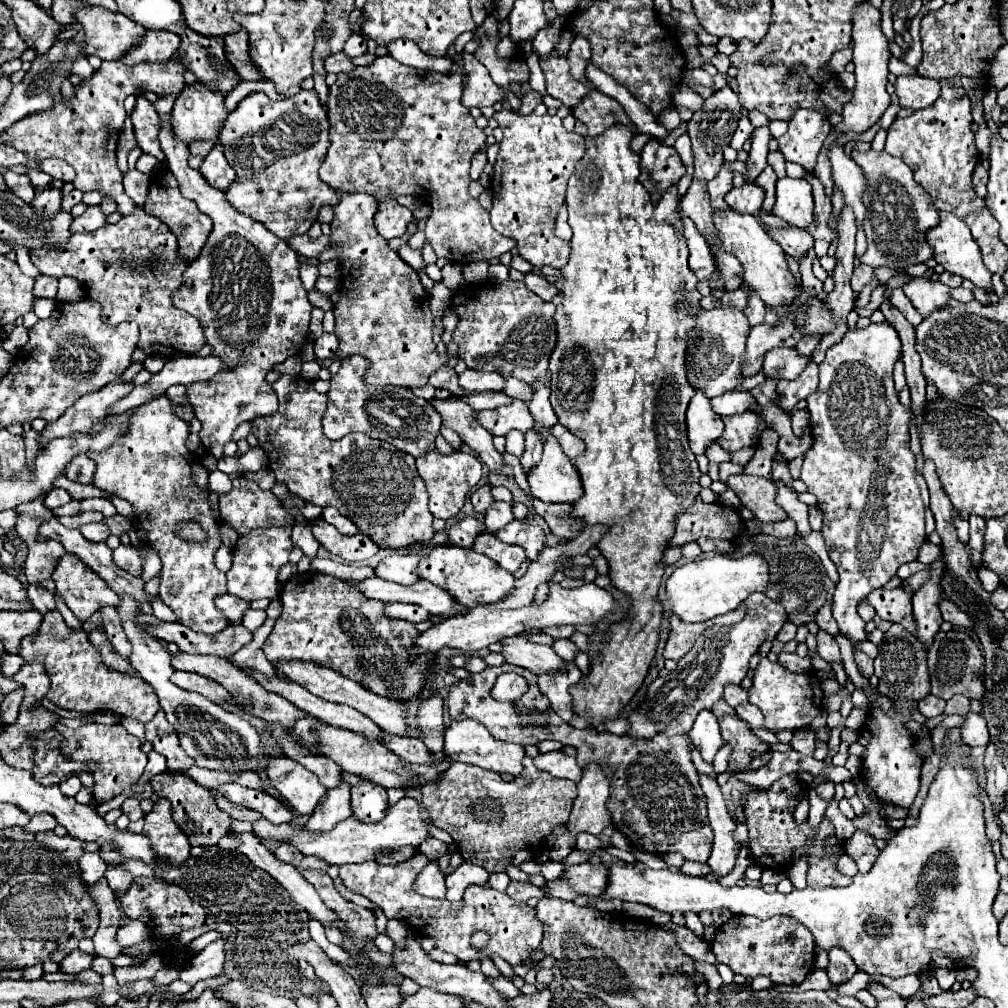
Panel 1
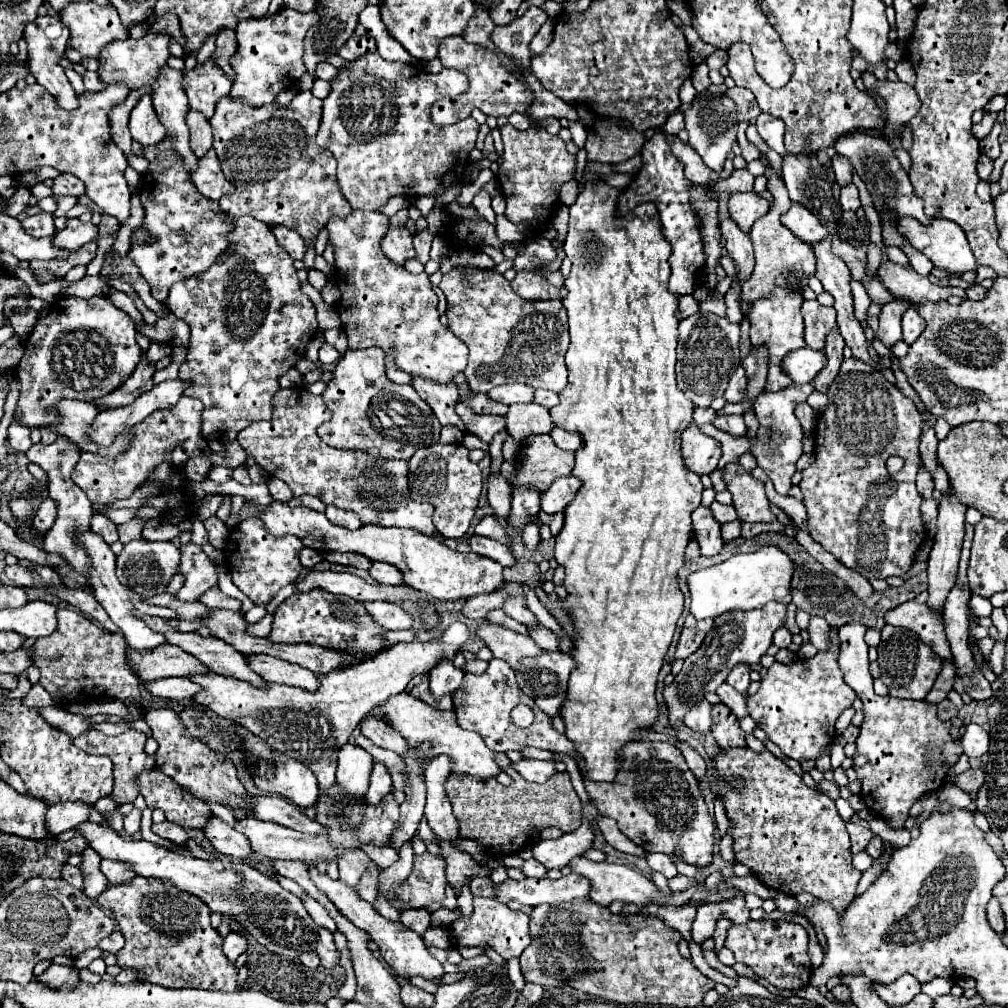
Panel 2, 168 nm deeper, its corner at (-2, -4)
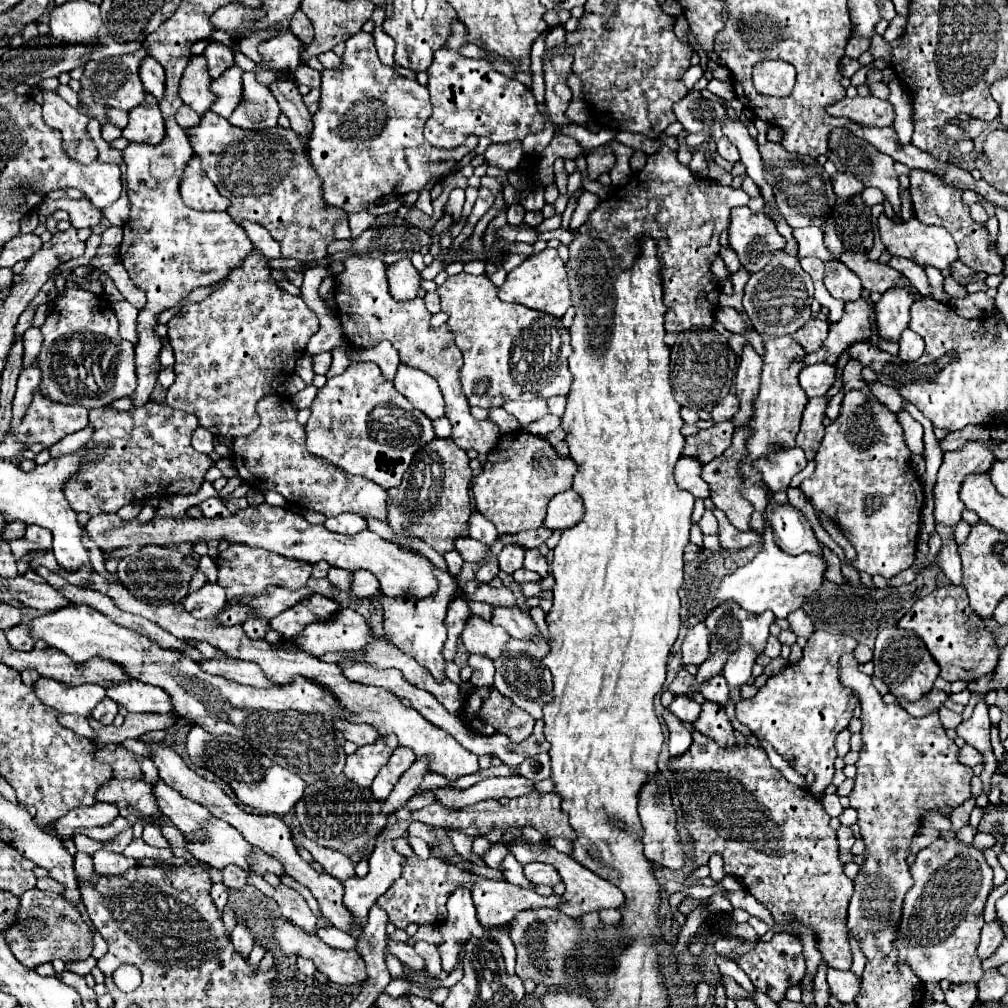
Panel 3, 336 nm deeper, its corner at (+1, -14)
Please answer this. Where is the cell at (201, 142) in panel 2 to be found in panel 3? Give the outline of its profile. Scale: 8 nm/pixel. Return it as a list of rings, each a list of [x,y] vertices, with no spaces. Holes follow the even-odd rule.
[[[182,105],[176,111],[176,121],[184,131],[188,131],[188,127],[194,127],[200,121],[200,115],[196,115],[196,111],[192,111],[188,105]]]

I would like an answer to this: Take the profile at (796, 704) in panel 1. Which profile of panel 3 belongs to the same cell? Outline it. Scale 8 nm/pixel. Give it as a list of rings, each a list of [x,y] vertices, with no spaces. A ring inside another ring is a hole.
[[[814,631],[808,637],[808,643],[804,647],[804,657],[796,665],[784,667],[778,675],[772,675],[766,685],[752,697],[752,699],[742,699],[736,703],[736,719],[744,725],[750,727],[750,731],[756,737],[762,737],[772,743],[772,747],[790,763],[792,769],[798,773],[806,775],[808,771],[814,771],[815,780],[810,787],[810,791],[822,799],[826,787],[830,785],[834,777],[834,759],[838,757],[834,741],[840,731],[844,731],[852,719],[854,707],[858,705],[858,697],[850,687],[844,687],[838,679],[838,665],[840,657],[846,653],[852,653],[856,649],[856,639],[850,635],[832,635],[828,631]]]

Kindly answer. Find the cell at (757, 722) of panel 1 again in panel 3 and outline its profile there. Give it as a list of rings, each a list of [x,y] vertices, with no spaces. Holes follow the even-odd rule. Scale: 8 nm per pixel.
[[[714,675],[712,679],[704,681],[698,687],[698,691],[708,701],[714,701],[714,703],[720,703],[720,705],[726,705],[726,701],[728,701],[728,683],[726,683],[724,675]]]

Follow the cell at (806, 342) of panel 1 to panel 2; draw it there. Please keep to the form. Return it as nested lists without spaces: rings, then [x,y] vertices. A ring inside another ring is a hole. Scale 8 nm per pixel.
[[[803,301],[801,313],[805,319],[805,339],[807,347],[821,351],[825,345],[827,333],[837,325],[835,323],[835,309],[833,307],[823,307],[819,301]]]

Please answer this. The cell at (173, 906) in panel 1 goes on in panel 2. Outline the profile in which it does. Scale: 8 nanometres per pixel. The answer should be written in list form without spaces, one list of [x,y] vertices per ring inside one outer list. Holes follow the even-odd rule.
[[[135,877],[127,885],[107,885],[97,903],[113,913],[127,943],[117,953],[121,969],[133,967],[139,971],[139,979],[151,981],[163,987],[195,987],[237,991],[247,985],[237,985],[235,965],[223,957],[223,939],[209,923],[209,907],[167,881],[155,881]]]

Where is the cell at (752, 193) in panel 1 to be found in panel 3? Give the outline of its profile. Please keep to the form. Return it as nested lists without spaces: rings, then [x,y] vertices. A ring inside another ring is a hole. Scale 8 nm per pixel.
[[[748,207],[732,209],[728,231],[730,231],[730,247],[738,253],[738,259],[748,273],[756,273],[756,271],[764,269],[770,263],[772,255],[786,247],[786,239],[776,231],[774,221],[768,215],[764,215],[762,211],[754,213]]]

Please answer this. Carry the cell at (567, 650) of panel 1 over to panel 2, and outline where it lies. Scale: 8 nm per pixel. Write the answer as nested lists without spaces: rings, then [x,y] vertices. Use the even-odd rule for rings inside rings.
[[[539,625],[539,629],[529,629],[529,635],[545,651],[559,651],[559,637],[555,633],[551,633],[549,629]]]

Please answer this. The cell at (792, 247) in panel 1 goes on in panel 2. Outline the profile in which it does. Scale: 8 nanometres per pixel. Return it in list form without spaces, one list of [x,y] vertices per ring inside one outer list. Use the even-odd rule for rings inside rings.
[[[771,169],[765,173],[765,177],[769,179],[767,183],[767,189],[773,193],[775,197],[775,207],[765,215],[761,217],[749,237],[753,241],[753,247],[755,247],[755,269],[753,269],[753,275],[741,285],[741,299],[751,303],[759,297],[765,295],[765,291],[771,291],[771,285],[779,283],[779,285],[787,285],[795,291],[803,291],[803,287],[807,285],[807,277],[815,271],[815,255],[813,255],[813,249],[811,249],[811,243],[807,241],[801,241],[799,237],[795,237],[785,225],[781,225],[779,221],[779,215],[783,213],[783,209],[787,209],[787,205],[791,205],[791,199],[789,199],[789,193],[783,185],[783,181],[779,177],[775,177],[771,173]]]

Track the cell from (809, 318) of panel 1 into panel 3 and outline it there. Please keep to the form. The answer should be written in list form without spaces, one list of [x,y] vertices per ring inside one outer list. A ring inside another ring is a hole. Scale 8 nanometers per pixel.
[[[726,395],[712,411],[710,411],[710,419],[714,421],[714,423],[722,423],[722,421],[730,421],[734,415],[736,415],[736,411],[738,411],[738,399],[736,399],[736,395]]]

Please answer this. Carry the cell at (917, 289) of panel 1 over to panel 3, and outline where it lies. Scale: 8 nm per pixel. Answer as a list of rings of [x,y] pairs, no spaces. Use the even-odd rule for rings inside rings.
[[[844,251],[840,255],[840,261],[848,265],[862,281],[862,287],[868,291],[878,291],[884,293],[896,285],[896,281],[902,277],[900,271],[882,265],[880,261],[868,259],[866,253],[854,253],[854,251]]]

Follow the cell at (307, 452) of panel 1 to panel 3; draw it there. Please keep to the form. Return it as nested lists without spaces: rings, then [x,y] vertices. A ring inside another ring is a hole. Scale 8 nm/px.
[[[264,395],[256,403],[256,413],[260,415],[260,427],[248,437],[236,437],[232,455],[238,475],[252,489],[274,489],[284,499],[288,499],[288,503],[306,511],[320,511],[326,517],[336,517],[352,511],[362,517],[370,515],[386,521],[388,493],[366,477],[350,475],[334,467],[330,461],[310,455],[306,451],[306,431],[296,423],[296,411],[284,397]]]

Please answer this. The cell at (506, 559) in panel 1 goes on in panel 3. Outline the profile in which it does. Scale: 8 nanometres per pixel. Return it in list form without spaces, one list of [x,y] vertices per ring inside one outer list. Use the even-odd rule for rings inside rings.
[[[458,537],[454,541],[454,549],[460,553],[464,561],[482,561],[488,555],[488,547],[480,541],[474,541],[472,537]]]

